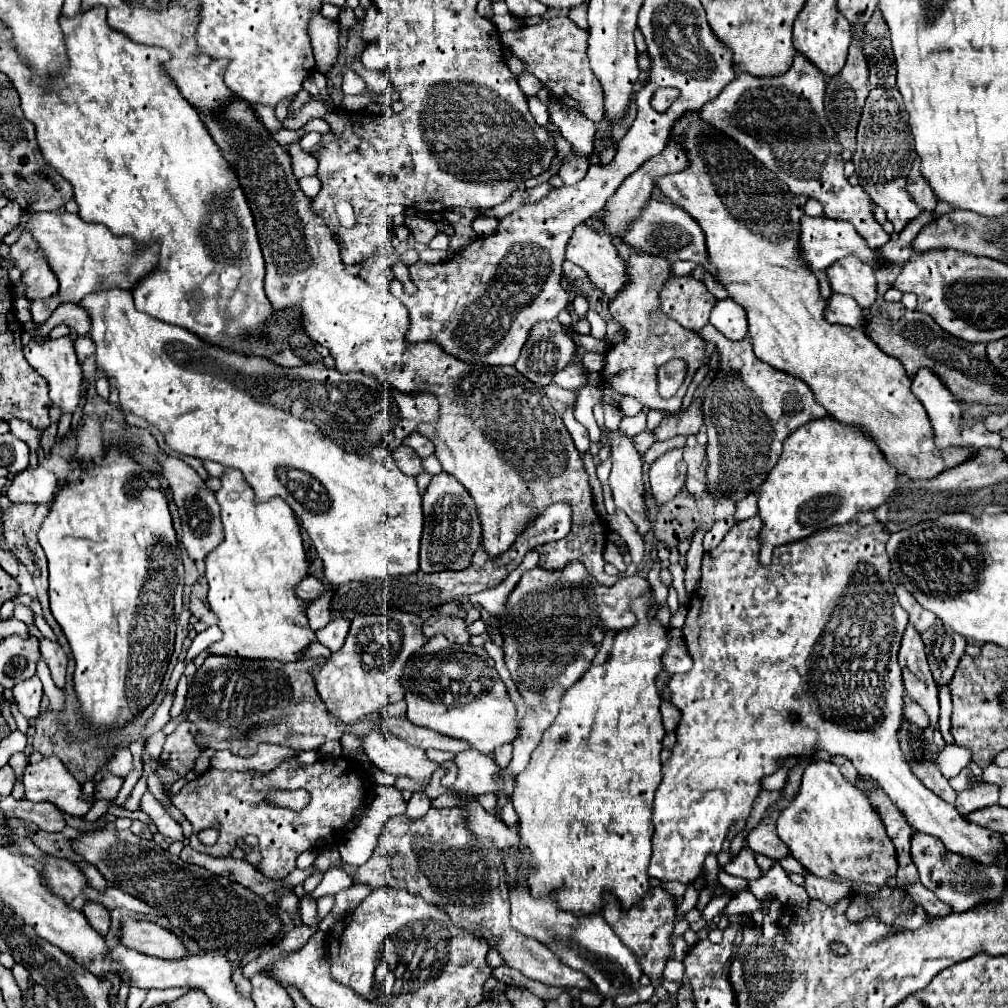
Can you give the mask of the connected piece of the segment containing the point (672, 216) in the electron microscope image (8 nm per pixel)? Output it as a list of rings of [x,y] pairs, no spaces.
[[[649,201],[647,209],[643,211],[641,223],[633,225],[633,231],[623,233],[623,241],[629,245],[639,245],[639,249],[647,249],[649,253],[657,253],[661,257],[667,257],[669,261],[695,261],[705,265],[709,261],[707,245],[705,245],[705,233],[697,225],[697,221],[683,211],[681,207],[673,203],[661,203],[661,201]]]

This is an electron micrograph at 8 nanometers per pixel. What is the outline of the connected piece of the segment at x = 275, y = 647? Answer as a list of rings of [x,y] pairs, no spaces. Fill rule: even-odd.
[[[225,469],[221,475],[221,489],[215,493],[217,503],[221,507],[221,523],[223,523],[223,541],[205,557],[205,579],[209,583],[207,603],[211,611],[219,617],[217,625],[223,631],[223,639],[213,643],[209,651],[213,655],[231,655],[231,657],[251,657],[251,659],[277,659],[277,661],[295,661],[299,653],[315,639],[311,631],[305,611],[301,607],[301,599],[295,597],[293,587],[299,577],[307,575],[307,557],[301,539],[301,527],[289,509],[289,505],[281,497],[273,497],[269,501],[259,501],[253,489],[243,479],[241,471]]]

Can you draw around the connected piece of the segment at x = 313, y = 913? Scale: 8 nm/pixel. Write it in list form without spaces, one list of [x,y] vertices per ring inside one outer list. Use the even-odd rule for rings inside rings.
[[[303,895],[299,901],[299,913],[305,925],[317,925],[317,899],[311,895]]]

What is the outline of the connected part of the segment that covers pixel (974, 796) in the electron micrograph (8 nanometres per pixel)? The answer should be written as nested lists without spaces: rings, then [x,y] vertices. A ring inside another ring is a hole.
[[[982,783],[973,787],[973,789],[961,791],[957,795],[955,809],[961,815],[967,815],[967,813],[971,813],[975,809],[983,809],[987,805],[995,805],[997,801],[999,801],[999,787],[991,785],[991,783]]]

